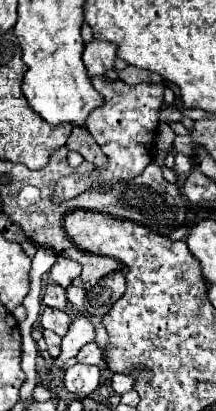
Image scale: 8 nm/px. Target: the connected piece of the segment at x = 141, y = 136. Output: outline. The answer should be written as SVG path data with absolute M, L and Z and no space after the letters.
M93 77L93 87L99 93L103 93L103 95L107 93L107 95L105 95L105 105L99 107L97 111L93 111L93 115L89 115L87 129L93 135L93 139L97 141L97 145L101 147L101 151L105 153L107 165L95 167L91 175L75 173L75 175L61 177L53 191L53 203L57 203L57 205L93 189L93 187L111 189L113 185L117 185L121 181L129 181L129 179L141 175L143 169L153 161L153 157L149 153L153 149L155 133L159 127L159 109L163 105L165 85L155 85L155 83L127 85L127 83L121 83L119 79L105 81L105 77Z

